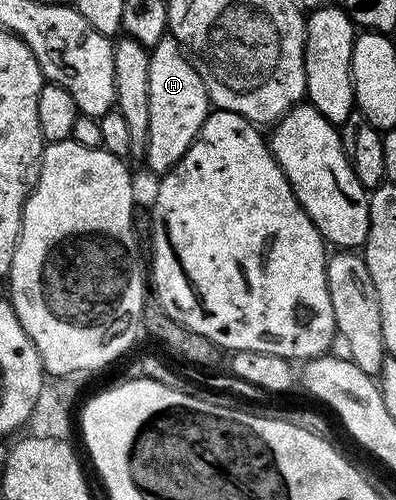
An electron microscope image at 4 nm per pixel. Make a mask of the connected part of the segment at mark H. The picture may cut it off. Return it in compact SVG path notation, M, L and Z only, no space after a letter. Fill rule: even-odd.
M162 40L151 47L148 55L148 141L146 143L147 169L167 172L188 151L202 124L208 119L208 86L183 54L181 43Z

